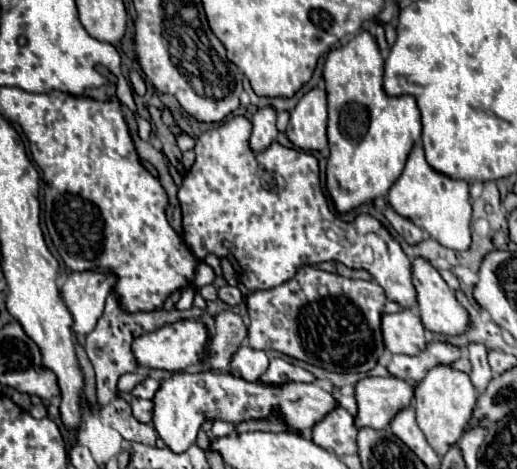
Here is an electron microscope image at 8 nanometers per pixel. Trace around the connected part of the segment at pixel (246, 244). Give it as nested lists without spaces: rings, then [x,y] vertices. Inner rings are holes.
[[[237,116],[213,130],[203,132],[195,142],[197,160],[193,168],[185,174],[179,188],[185,242],[189,244],[193,254],[199,260],[203,260],[207,254],[227,258],[233,264],[239,282],[247,290],[267,290],[293,278],[297,268],[303,264],[337,260],[353,268],[353,258],[363,252],[365,246],[371,246],[375,260],[371,264],[357,264],[357,268],[365,268],[385,290],[385,296],[397,302],[401,308],[415,306],[417,292],[411,280],[411,260],[391,238],[391,234],[369,214],[361,214],[353,222],[339,220],[339,216],[327,206],[327,200],[321,192],[317,158],[303,150],[283,148],[277,142],[271,144],[265,152],[255,154],[253,150],[249,150],[249,130],[251,122],[243,116]],[[327,230],[333,230],[341,240],[331,240],[327,236]]]

